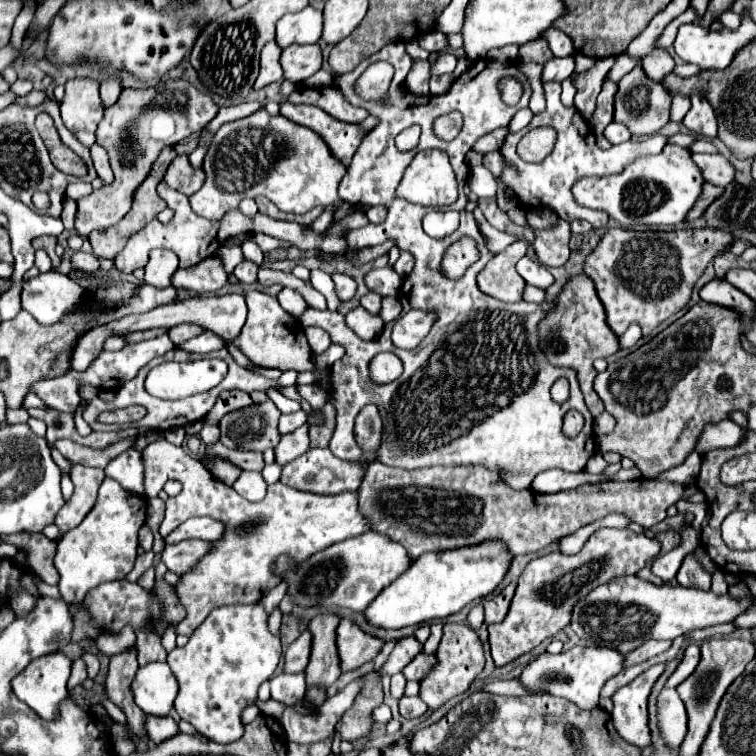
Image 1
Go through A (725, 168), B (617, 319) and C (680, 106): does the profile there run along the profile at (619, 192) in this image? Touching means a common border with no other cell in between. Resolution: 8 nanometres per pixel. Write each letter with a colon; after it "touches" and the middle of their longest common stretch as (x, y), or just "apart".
A: touches (698, 166)
B: touches (626, 228)
C: apart

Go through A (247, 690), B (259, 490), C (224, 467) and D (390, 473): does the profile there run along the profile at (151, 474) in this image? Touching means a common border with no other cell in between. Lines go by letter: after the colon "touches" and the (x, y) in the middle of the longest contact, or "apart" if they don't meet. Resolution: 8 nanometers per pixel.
A: touches (218, 607)
B: touches (248, 499)
C: touches (213, 475)
D: touches (361, 512)

